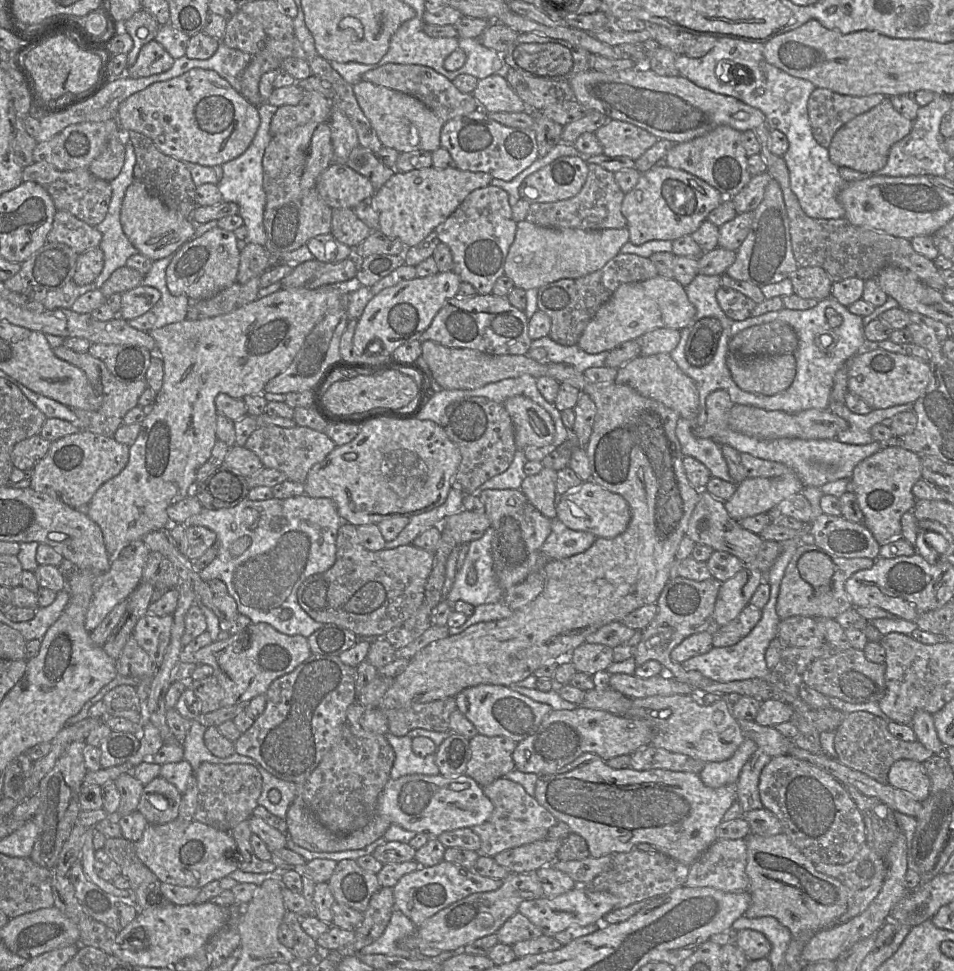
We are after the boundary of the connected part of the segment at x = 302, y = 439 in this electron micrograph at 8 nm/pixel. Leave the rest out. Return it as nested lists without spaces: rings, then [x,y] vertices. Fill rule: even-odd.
[[[265,426],[258,427],[249,436],[245,447],[259,457],[264,468],[283,472],[287,476],[287,480],[305,483],[310,469],[323,461],[336,448],[336,444],[324,432],[318,432],[308,427]]]

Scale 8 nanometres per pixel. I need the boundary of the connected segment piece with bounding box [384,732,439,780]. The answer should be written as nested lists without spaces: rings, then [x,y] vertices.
[[[390,732],[384,735],[395,752],[395,760],[391,768],[390,779],[396,780],[409,774],[439,774],[435,753],[420,757],[413,752],[413,738],[409,735],[395,736]]]

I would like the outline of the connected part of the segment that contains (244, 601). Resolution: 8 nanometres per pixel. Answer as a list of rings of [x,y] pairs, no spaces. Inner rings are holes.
[[[305,494],[286,499],[272,498],[251,501],[248,498],[236,507],[206,512],[203,509],[182,524],[184,527],[203,526],[215,532],[218,541],[216,558],[200,573],[200,578],[208,582],[213,579],[222,581],[241,615],[247,616],[252,624],[267,623],[280,633],[301,635],[308,638],[327,623],[312,619],[299,605],[297,590],[305,579],[330,569],[336,560],[336,539],[344,521],[338,514],[337,507],[330,498],[312,498]]]

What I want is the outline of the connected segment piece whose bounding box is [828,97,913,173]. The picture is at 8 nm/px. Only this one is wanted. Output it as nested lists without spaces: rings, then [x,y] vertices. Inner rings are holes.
[[[890,97],[843,125],[835,133],[828,147],[830,160],[838,167],[848,167],[859,172],[882,169],[888,160],[890,148],[906,137],[913,128],[913,120],[903,116],[893,106]]]

